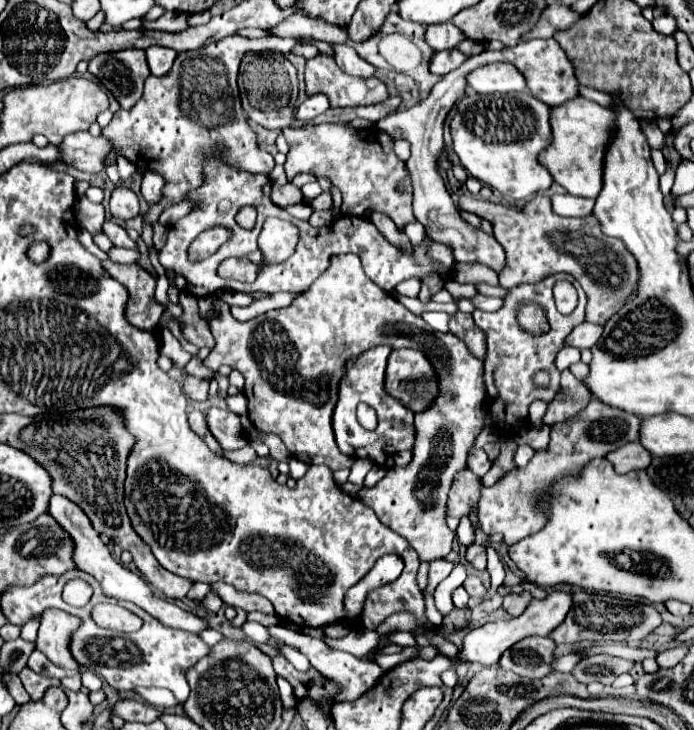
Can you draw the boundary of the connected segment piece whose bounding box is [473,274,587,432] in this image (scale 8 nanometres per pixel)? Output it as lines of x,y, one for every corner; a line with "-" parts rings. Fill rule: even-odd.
557,274
557,276
549,276
547,280
543,280
541,284
519,284
517,288
511,288
509,292
507,292
507,296
503,298
503,306
497,310
497,312
481,312
481,310
475,310
473,312
473,318
475,318
475,324
485,332
485,336
487,336
487,358
485,358
485,390
487,390
487,396
489,396
489,400
491,400
491,412
497,416
497,422
499,422
499,426
501,428
505,428
507,426
507,422
511,422
511,432
515,432
519,426
523,426
523,416
527,416
527,408
529,408
529,404
533,402
533,400
537,400
537,398
541,398
541,400
545,400
545,402
551,402
553,400
553,396
557,394
557,390
559,390
559,370
555,368
555,364
553,364
553,360
555,360
555,356
557,356
557,352
561,350
561,344
563,344
563,340
565,340
565,336
577,326
577,324
581,324
581,322
585,322
585,306
587,306
587,296
585,296
585,292
581,290
581,286
577,286
577,294
579,294
579,304
577,304
577,308
575,308
575,312
571,314
571,316
563,316
563,314
559,314
557,312
557,308
555,308
555,302
553,302
553,294
551,294
551,288
553,288
553,284
557,282
557,280
561,280
561,278
567,278
571,284
575,282
573,280
573,276
569,276
569,274
-
521,302
535,302
535,304
543,304
543,308
547,310
547,314
549,314
549,324
551,324
551,330
549,330
549,334
547,336
539,336
539,338
533,338
533,336
527,336
519,326
517,326
517,322
515,322
515,308
521,304
-
539,370
547,370
549,372
549,376
551,376
551,380
549,380
549,384
547,386
537,386
535,382
533,382
533,374
535,372
539,372

